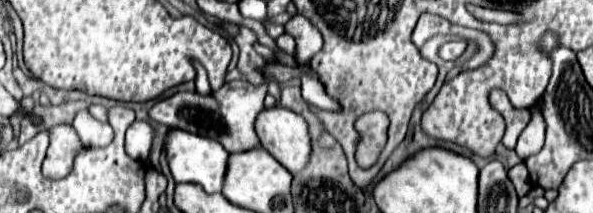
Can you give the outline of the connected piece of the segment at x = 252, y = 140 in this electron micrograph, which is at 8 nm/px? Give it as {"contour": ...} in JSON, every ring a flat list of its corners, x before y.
{"contour":[[230,81,210,95,198,95,196,91,178,91,176,95,158,101,148,111,148,117,166,127,178,127,216,139,218,143,224,145,228,153,250,151,260,145,258,135,254,131,254,121,256,115,264,109,266,89,268,89,266,85,254,87,248,81]]}

